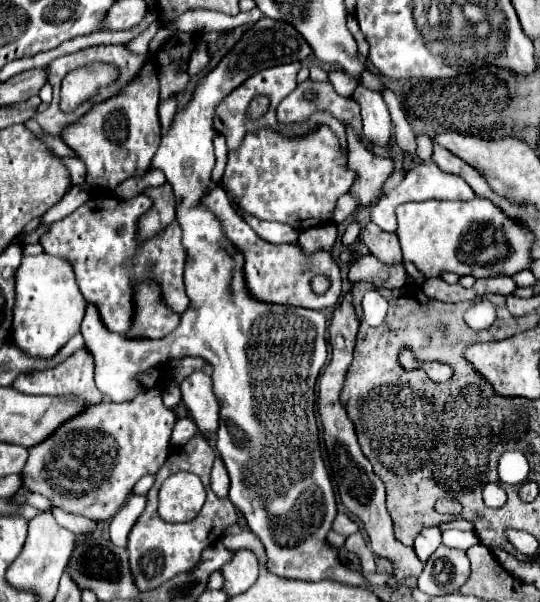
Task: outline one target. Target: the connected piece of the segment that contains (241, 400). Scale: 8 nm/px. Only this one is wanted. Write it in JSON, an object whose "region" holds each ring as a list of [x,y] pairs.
{"region":[[[262,17],[256,25],[252,25],[244,33],[244,37],[218,63],[218,67],[198,83],[192,101],[176,113],[170,131],[162,137],[160,149],[156,151],[152,165],[158,165],[164,171],[166,181],[172,185],[176,197],[176,219],[182,229],[182,247],[186,249],[184,285],[186,295],[190,299],[188,311],[184,311],[176,331],[172,331],[164,339],[154,341],[126,339],[124,335],[110,333],[100,321],[96,307],[88,305],[82,321],[82,335],[88,351],[94,357],[96,387],[106,395],[108,401],[114,403],[130,401],[140,391],[140,383],[136,377],[154,365],[162,365],[174,357],[184,355],[196,355],[202,357],[206,363],[210,363],[214,393],[220,403],[220,427],[216,449],[230,473],[232,481],[230,499],[236,505],[236,509],[244,515],[250,531],[256,533],[264,543],[268,553],[268,569],[274,575],[286,579],[302,579],[302,581],[334,579],[348,585],[366,585],[360,572],[350,571],[338,561],[338,553],[326,541],[326,535],[332,529],[332,521],[336,517],[336,499],[330,473],[322,457],[318,423],[314,415],[314,401],[316,401],[314,387],[320,369],[328,359],[326,317],[322,311],[302,307],[280,307],[274,303],[260,303],[258,299],[252,299],[244,283],[244,255],[228,241],[214,211],[202,205],[202,197],[216,187],[216,183],[212,181],[212,169],[214,169],[212,117],[216,105],[254,73],[282,63],[304,61],[308,55],[310,47],[306,39],[292,25]]]}

